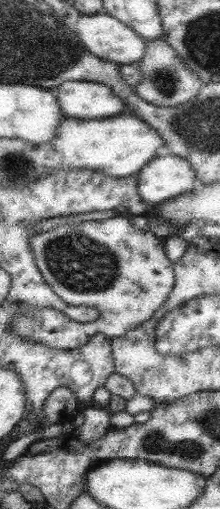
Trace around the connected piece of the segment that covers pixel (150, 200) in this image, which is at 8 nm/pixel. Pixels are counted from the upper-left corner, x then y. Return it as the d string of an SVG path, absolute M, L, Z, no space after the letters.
M157 154L137 174L137 194L149 208L189 192L197 186L195 172L185 158L171 154Z

